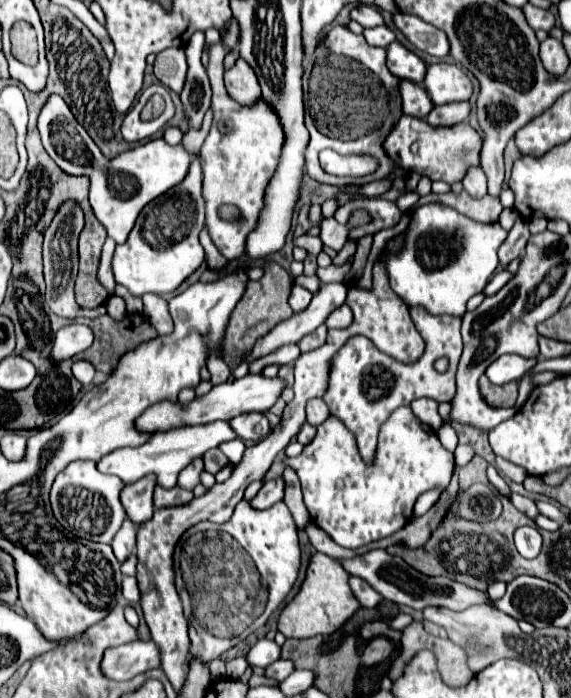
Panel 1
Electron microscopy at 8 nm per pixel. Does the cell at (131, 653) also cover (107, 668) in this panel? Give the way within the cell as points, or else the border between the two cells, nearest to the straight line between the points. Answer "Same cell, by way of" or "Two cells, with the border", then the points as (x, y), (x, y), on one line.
Same cell, by way of (120, 664)

